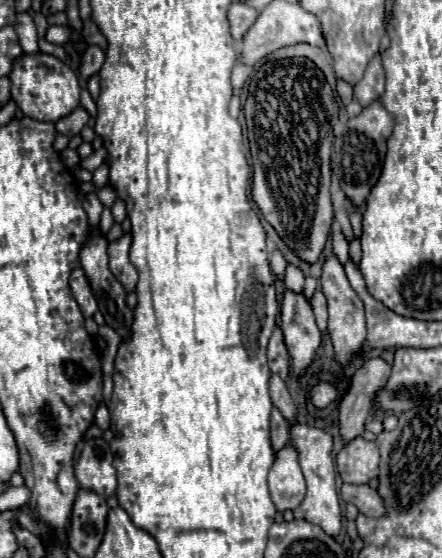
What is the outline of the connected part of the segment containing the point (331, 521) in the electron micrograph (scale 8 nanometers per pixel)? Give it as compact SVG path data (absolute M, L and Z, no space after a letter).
M294 421L290 425L290 445L298 453L298 463L308 485L304 501L294 509L294 517L312 521L314 525L320 525L330 537L336 537L342 529L342 513L340 513L336 473L334 473L334 461L332 461L332 437L322 429L314 429Z

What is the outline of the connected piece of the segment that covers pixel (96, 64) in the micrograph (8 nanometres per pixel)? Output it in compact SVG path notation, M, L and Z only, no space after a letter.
M90 45L84 53L82 53L82 63L80 63L80 75L88 81L92 75L96 75L100 71L104 63L104 51L98 45Z

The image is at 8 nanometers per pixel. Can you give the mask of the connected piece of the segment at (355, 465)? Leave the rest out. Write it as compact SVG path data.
M356 437L348 441L336 455L336 465L342 481L368 483L378 475L378 445Z

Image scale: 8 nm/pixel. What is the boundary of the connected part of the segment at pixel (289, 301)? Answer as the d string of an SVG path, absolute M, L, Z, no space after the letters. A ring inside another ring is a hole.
M284 291L280 319L282 319L284 343L292 359L292 369L296 375L304 375L304 371L314 361L316 349L320 347L322 341L322 335L314 321L312 307L304 295Z

